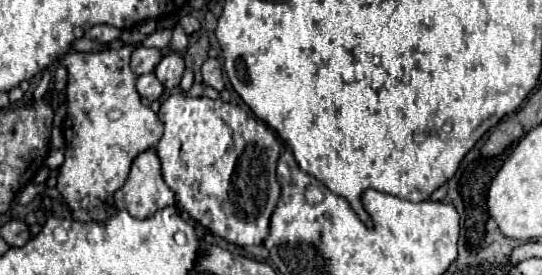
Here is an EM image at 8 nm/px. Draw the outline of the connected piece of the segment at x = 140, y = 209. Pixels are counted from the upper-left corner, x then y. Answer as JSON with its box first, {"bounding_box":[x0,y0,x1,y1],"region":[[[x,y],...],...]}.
{"bounding_box":[114,150,174,218],"region":[[[144,150],[132,162],[126,184],[114,194],[118,210],[128,210],[134,218],[148,218],[156,210],[174,204],[174,192],[164,184],[156,150]]]}

